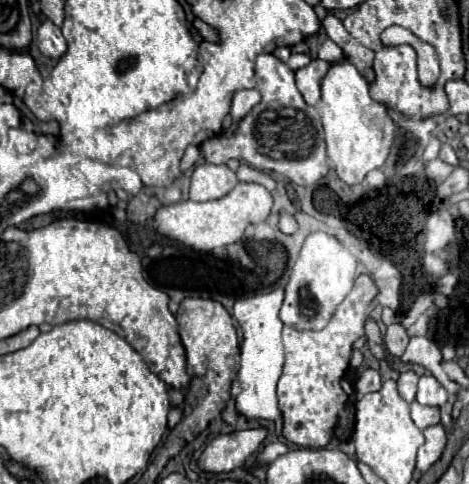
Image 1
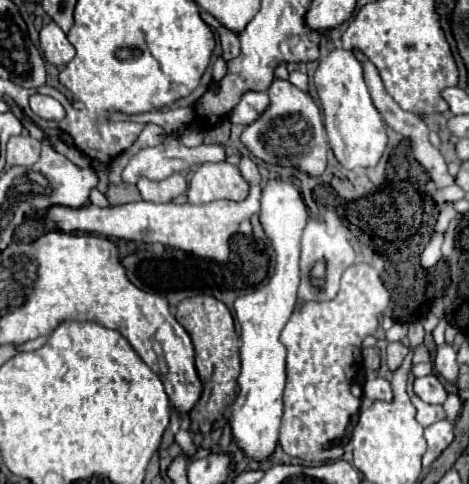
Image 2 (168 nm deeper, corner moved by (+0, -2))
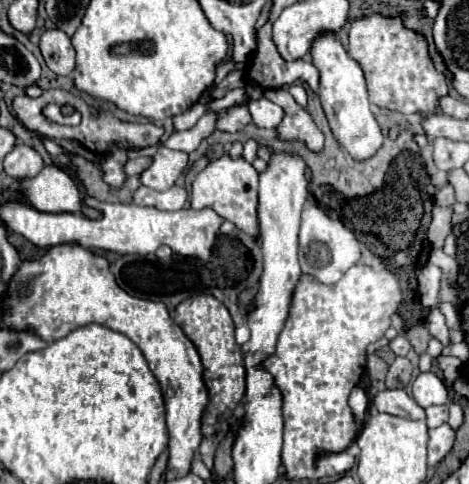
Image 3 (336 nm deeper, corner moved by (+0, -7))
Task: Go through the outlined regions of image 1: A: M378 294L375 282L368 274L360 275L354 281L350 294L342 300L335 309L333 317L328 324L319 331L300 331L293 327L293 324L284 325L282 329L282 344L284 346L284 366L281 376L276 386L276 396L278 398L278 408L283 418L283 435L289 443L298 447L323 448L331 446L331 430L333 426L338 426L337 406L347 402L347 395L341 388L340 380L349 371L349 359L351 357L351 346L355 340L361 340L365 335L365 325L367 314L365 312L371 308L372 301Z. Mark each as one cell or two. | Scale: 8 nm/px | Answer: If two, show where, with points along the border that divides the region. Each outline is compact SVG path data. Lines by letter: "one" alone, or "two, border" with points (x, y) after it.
A: one

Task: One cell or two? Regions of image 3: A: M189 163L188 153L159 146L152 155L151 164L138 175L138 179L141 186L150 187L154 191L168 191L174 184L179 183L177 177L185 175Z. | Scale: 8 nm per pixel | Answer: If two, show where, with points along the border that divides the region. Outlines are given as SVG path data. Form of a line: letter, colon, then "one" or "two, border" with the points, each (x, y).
A: one

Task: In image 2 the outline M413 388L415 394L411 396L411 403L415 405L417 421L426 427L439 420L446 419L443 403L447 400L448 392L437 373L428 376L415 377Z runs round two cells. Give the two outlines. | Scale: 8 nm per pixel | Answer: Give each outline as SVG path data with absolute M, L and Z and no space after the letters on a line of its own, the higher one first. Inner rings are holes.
M437 373L428 374L428 376L415 377L413 388L415 395L429 404L443 405L447 400L448 392L445 386L441 384L441 380L437 377Z
M415 394L411 396L411 403L415 405L417 421L421 426L426 427L439 420L446 419L446 412L442 405L429 404L423 402Z

